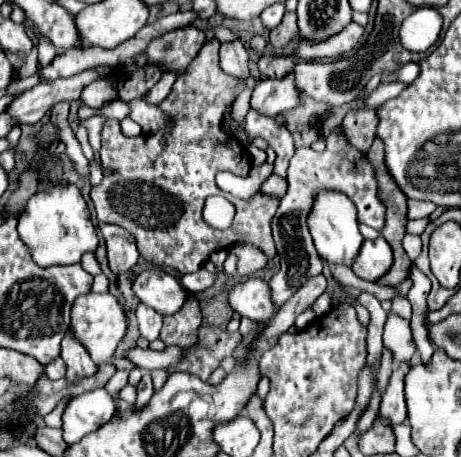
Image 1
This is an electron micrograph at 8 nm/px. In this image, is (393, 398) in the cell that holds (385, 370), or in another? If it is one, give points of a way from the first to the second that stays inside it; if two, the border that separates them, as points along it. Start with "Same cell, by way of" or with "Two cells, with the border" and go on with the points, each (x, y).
Two cells, with the border (381, 397), (384, 395), (384, 392), (388, 387), (390, 376), (392, 375), (392, 372), (397, 368), (397, 364)

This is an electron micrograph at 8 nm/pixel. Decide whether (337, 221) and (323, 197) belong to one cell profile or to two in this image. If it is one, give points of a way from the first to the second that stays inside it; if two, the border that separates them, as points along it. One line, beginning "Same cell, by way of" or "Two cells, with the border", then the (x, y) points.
Same cell, by way of (332, 209)

